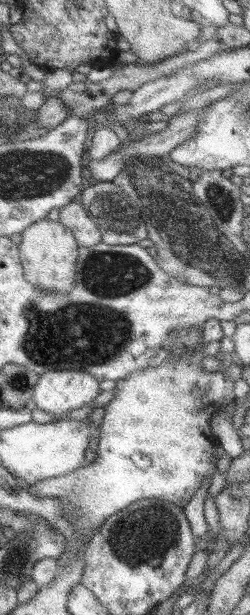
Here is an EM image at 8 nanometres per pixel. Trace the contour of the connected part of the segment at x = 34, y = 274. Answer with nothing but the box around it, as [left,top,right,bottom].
[18,218,78,293]

